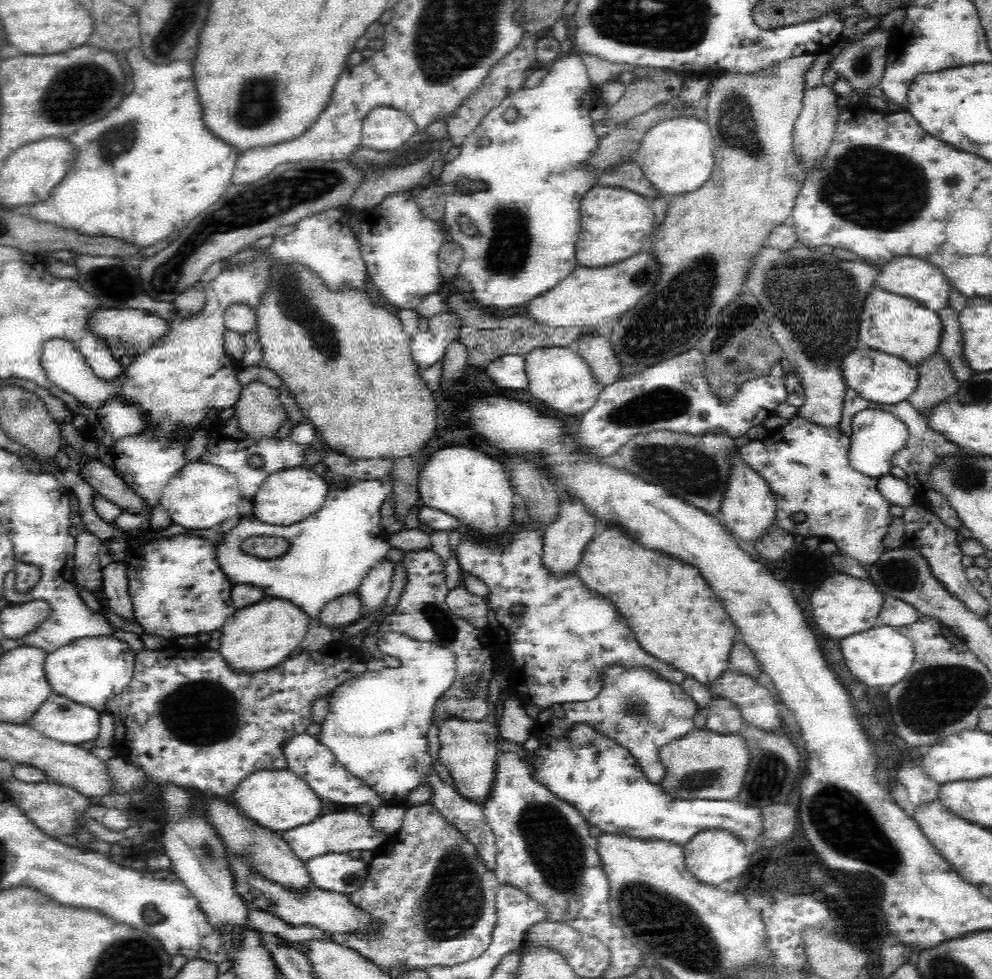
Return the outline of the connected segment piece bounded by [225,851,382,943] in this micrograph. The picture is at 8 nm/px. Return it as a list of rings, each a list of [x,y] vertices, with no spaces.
[[[230,851],[225,856],[229,870],[234,881],[234,890],[246,904],[256,906],[258,910],[264,910],[282,922],[290,926],[310,926],[316,930],[322,930],[326,936],[344,943],[346,938],[355,936],[360,940],[370,942],[371,937],[382,934],[382,921],[372,913],[368,913],[360,906],[352,902],[350,895],[340,894],[329,890],[320,889],[319,886],[310,883],[307,887],[294,889],[272,881],[268,877],[249,865],[244,859],[234,855]]]

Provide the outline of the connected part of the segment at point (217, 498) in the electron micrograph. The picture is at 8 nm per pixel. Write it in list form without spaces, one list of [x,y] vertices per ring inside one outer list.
[[[199,460],[186,466],[175,474],[162,489],[158,506],[171,518],[171,522],[185,529],[204,530],[219,527],[222,522],[238,514],[238,504],[244,497],[237,487],[237,478],[226,470],[212,464],[202,464]]]

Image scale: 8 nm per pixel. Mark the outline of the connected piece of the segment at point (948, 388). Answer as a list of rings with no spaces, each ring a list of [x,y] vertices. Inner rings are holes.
[[[940,351],[933,352],[914,366],[917,373],[917,385],[909,394],[908,401],[921,412],[944,399],[954,399],[960,380],[956,371]]]

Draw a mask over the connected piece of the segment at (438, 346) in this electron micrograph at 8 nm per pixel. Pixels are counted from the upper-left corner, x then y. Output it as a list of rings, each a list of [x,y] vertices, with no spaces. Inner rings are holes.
[[[438,314],[430,318],[426,331],[410,336],[411,355],[421,373],[440,362],[446,346],[458,340],[459,323],[456,320],[458,318],[452,314]]]

